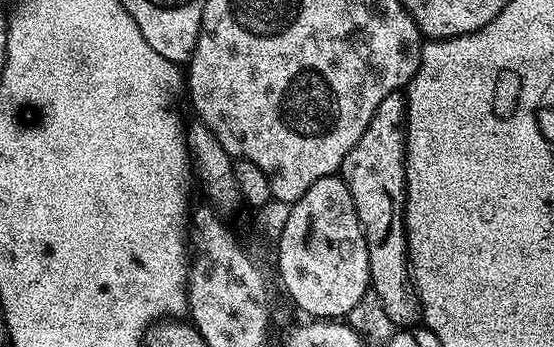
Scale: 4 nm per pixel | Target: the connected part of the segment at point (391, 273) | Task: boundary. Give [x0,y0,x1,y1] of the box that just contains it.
[340,91,422,329]

